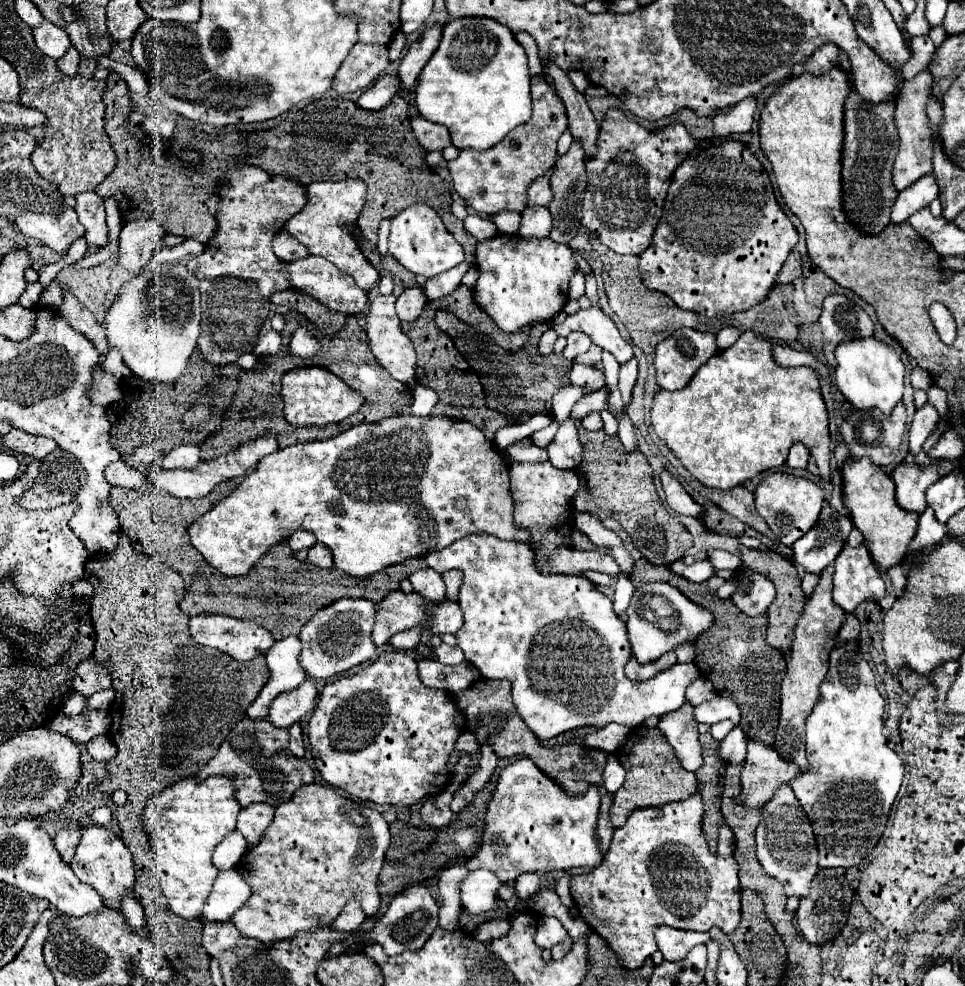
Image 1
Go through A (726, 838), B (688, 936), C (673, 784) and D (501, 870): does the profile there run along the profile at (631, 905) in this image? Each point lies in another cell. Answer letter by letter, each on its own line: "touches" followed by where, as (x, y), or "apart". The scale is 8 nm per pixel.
A: touches (723, 855)
B: touches (673, 927)
C: touches (656, 806)
D: touches (600, 863)

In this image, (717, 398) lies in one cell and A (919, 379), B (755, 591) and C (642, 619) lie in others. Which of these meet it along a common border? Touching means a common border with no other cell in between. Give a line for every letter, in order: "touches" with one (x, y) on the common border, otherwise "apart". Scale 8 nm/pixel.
A: apart
B: apart
C: apart

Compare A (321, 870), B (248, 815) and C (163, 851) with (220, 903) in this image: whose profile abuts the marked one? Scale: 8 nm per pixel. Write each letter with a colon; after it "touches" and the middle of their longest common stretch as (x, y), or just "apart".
A: touches (248, 897)
B: apart
C: touches (208, 895)

